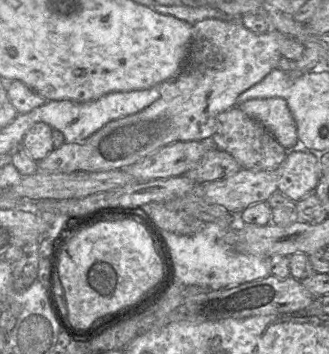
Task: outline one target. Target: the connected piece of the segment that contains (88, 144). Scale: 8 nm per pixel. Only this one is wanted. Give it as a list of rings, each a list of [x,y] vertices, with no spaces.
[[[242,16],[235,21],[204,19],[192,25],[192,38],[183,70],[173,79],[159,84],[160,97],[142,111],[110,121],[89,138],[78,143],[64,143],[54,148],[38,163],[38,172],[72,173],[78,171],[103,172],[138,162],[156,150],[185,141],[211,141],[217,130],[219,114],[236,106],[240,94],[262,81],[280,60],[280,47],[287,37],[276,30],[255,34],[244,27]]]

